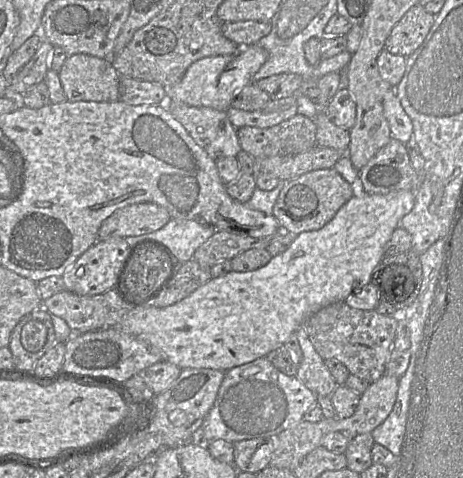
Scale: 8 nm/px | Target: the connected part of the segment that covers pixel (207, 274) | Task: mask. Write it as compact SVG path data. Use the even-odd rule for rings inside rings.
M191 259L177 264L174 274L163 290L149 304L163 308L173 305L211 279L211 267L201 266Z

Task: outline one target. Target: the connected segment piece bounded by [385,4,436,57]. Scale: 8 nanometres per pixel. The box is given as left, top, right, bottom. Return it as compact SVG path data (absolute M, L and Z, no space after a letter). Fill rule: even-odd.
M419 4L411 7L392 28L385 49L391 54L408 57L424 42L435 18Z

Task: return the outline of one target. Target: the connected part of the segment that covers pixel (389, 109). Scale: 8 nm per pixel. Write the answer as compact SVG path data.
M395 88L386 92L383 98L383 112L388 121L392 138L399 140L405 145L412 145L413 124L410 117L403 109Z

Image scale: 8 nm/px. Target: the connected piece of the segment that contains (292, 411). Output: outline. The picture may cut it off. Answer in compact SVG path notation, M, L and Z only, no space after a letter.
M266 357L234 367L225 372L214 405L201 427L194 433L193 442L225 440L234 444L243 440L276 437L303 420L304 414L317 404L316 396L296 376L283 374Z

